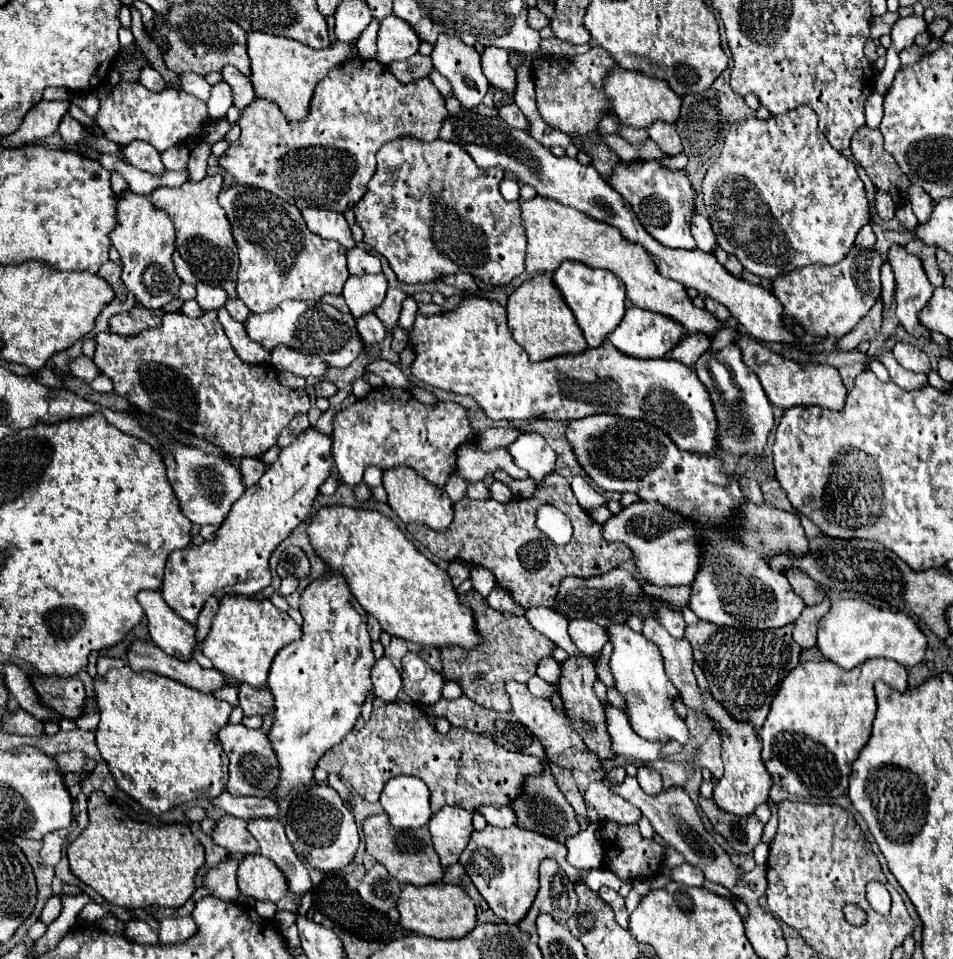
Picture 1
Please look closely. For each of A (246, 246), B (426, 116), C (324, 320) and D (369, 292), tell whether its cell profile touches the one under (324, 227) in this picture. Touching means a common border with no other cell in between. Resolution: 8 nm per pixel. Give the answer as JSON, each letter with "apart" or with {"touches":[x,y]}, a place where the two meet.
{"A":{"touches":[320,235]},"B":{"touches":[322,208]},"C":"apart","D":"apart"}

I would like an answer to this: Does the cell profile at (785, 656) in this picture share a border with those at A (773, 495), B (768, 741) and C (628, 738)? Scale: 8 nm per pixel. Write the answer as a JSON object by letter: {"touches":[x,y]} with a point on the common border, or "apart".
{"A":"apart","B":{"touches":[775,695]},"C":"apart"}

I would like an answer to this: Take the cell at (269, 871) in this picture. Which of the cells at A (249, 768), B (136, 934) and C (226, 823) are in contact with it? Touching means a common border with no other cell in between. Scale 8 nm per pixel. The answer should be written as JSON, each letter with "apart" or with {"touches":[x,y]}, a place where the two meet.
{"A":"apart","B":"apart","C":{"touches":[249,853]}}

